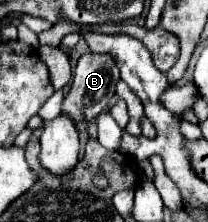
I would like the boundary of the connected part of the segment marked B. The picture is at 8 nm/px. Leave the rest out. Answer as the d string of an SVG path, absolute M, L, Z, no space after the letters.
M86 53L78 59L70 91L62 103L62 113L70 115L74 121L90 121L92 117L106 111L108 101L116 95L116 83L120 81L120 69L116 59L108 53Z

